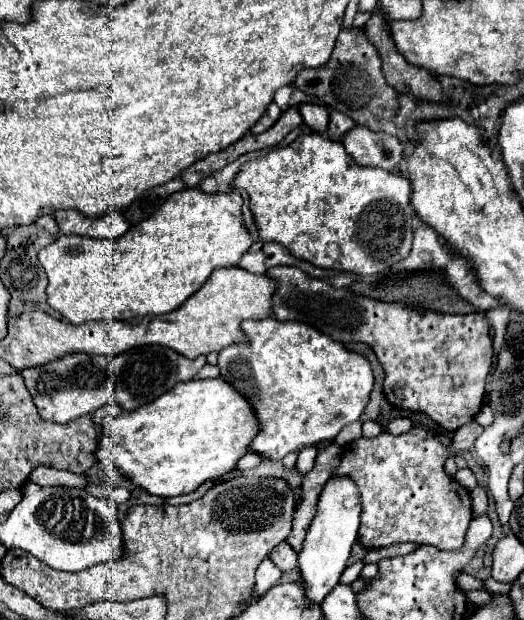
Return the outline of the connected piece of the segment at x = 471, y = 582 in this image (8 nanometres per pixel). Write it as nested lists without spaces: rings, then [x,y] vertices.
[[[465,572],[457,578],[457,586],[461,590],[485,590],[485,582],[475,578],[475,576],[467,576]]]

